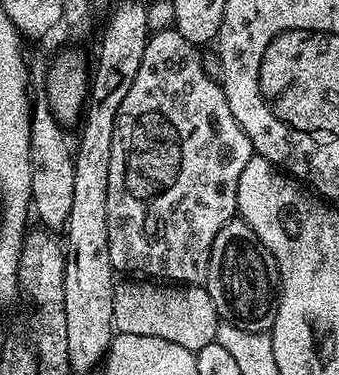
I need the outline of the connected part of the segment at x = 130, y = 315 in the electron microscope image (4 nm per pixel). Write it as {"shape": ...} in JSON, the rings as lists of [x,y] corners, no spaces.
{"shape":[[[124,280],[116,288],[114,296],[113,327],[130,336],[154,336],[158,340],[170,340],[178,348],[190,351],[206,348],[216,341],[216,327],[222,319],[210,300],[207,289],[200,284],[161,284],[156,280]]]}

